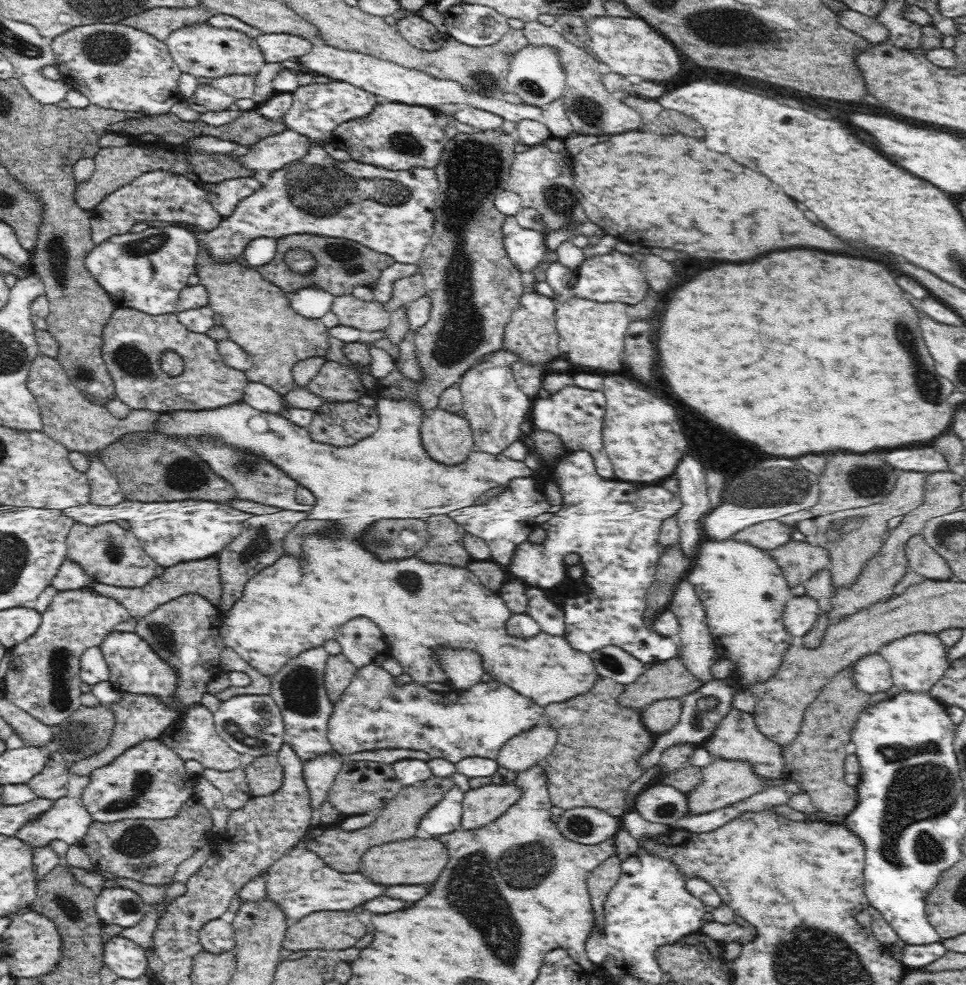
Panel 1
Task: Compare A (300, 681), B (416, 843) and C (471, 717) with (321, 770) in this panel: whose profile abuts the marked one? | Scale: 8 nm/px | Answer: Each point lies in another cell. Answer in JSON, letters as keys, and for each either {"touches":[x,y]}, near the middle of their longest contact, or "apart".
{"A":{"touches":[320,755]},"B":"apart","C":{"touches":[340,754]}}

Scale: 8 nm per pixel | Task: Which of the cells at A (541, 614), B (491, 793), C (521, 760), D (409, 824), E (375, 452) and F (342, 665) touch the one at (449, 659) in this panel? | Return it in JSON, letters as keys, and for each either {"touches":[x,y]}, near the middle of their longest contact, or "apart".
{"A":"apart","B":"apart","C":"apart","D":"apart","E":{"touches":[448,680]},"F":"apart"}

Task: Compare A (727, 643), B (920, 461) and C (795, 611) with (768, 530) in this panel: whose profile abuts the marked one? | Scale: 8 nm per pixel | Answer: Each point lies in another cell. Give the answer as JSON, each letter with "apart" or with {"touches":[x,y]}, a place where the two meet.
{"A":{"touches":[750,543]},"B":"apart","C":"apart"}

